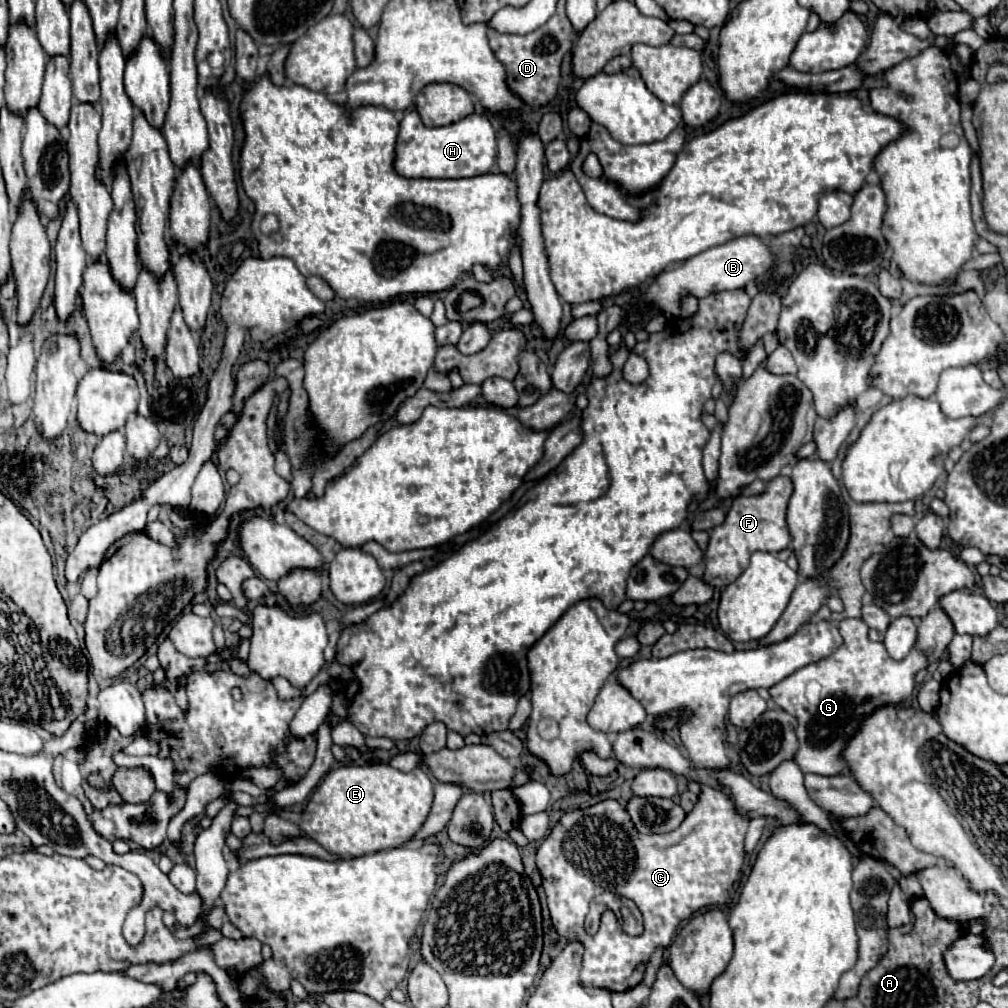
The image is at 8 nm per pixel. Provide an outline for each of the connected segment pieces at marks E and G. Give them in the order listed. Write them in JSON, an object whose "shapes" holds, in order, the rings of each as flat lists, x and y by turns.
{"shapes":[[[388,763,342,765,328,771,314,789,298,825,326,851,340,857,362,857,410,841,426,821,432,799,434,787,420,767,402,773]],[[842,619,838,631,844,641,830,657,810,663,770,687,772,701,798,719,800,747,794,761,802,773,838,775,846,769,842,753,862,721,884,705,896,707,906,701,914,691,916,673,926,667,926,657,918,649,912,649,902,661,894,661,882,641,868,639,868,625,862,619]]]}

